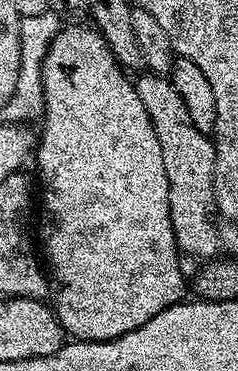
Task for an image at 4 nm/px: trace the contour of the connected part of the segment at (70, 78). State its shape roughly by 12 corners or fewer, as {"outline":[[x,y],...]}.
{"outline":[[56,32],[53,311],[115,340],[184,299],[159,138],[103,33]]}

